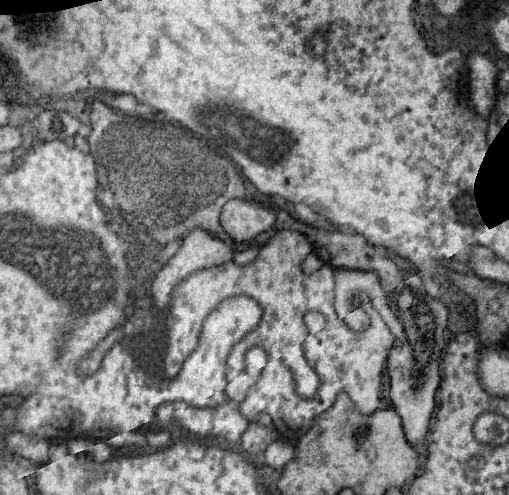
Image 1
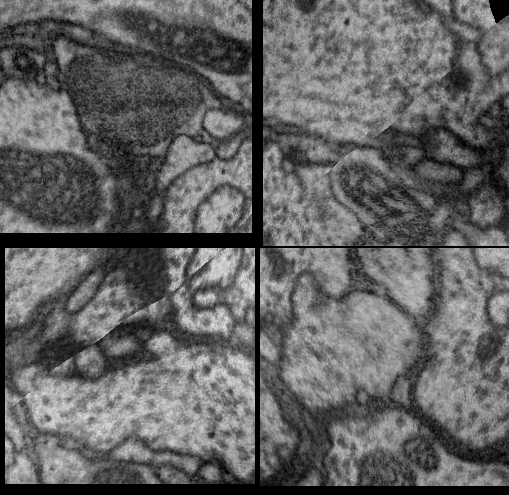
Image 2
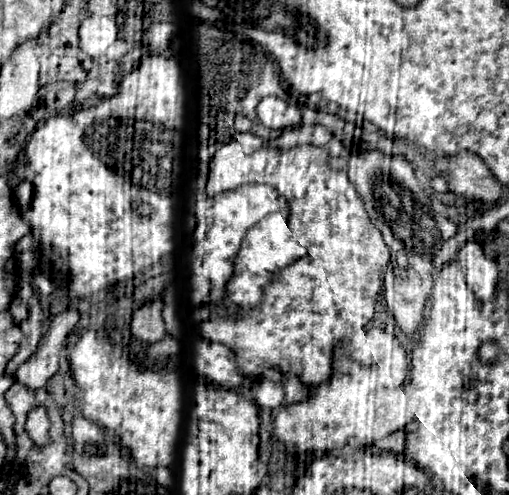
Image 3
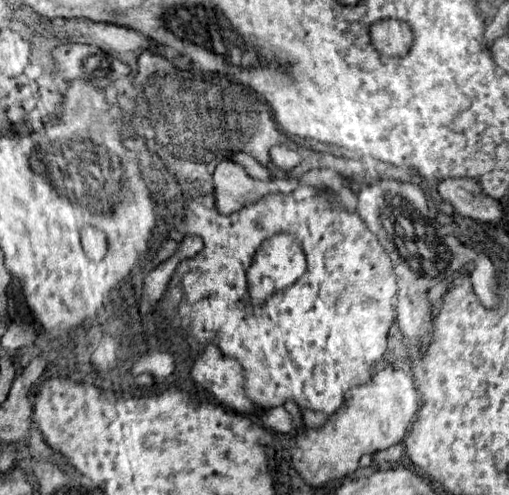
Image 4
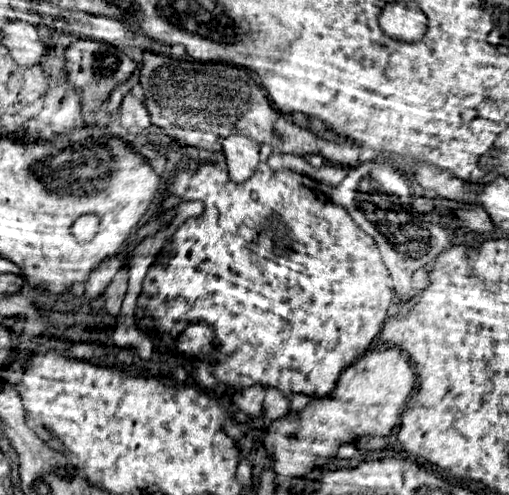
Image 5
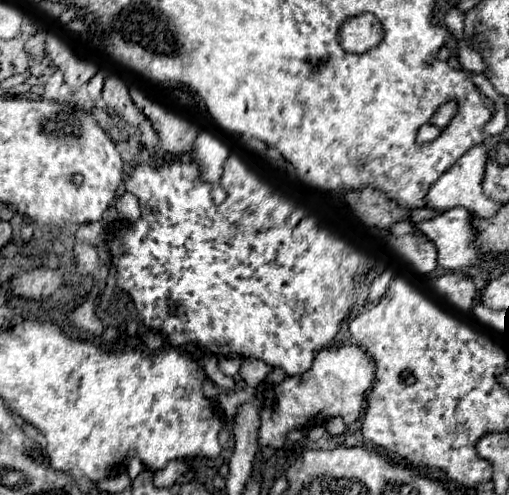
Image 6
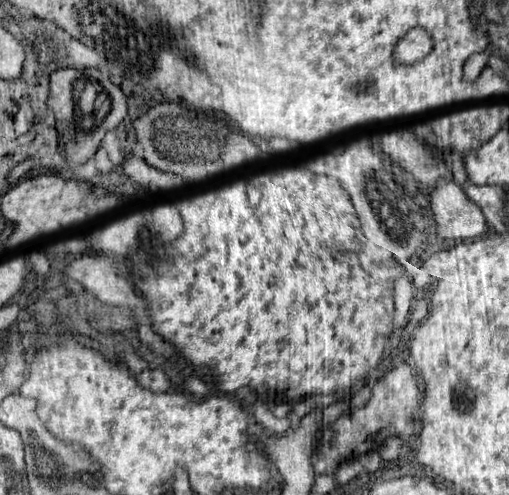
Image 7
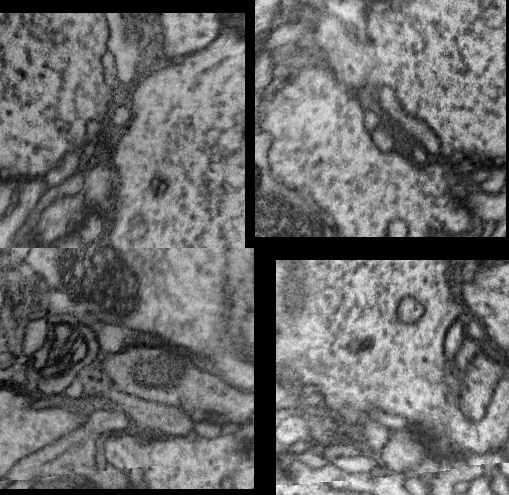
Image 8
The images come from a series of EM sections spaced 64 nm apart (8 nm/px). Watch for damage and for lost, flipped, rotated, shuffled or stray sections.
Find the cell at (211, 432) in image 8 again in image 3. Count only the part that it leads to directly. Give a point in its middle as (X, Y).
(231, 168)

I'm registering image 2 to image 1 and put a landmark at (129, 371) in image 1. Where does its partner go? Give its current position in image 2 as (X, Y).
(132, 291)

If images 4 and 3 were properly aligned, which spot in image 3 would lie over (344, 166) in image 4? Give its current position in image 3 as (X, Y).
(337, 124)

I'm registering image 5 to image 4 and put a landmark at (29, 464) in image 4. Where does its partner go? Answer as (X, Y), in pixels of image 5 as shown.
(16, 438)

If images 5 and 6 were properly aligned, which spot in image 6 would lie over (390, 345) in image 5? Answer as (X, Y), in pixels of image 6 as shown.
(356, 340)

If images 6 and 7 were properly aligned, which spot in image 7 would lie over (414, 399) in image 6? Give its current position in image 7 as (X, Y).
(471, 428)

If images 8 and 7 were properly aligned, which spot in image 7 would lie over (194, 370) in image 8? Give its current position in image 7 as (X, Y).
(229, 136)

